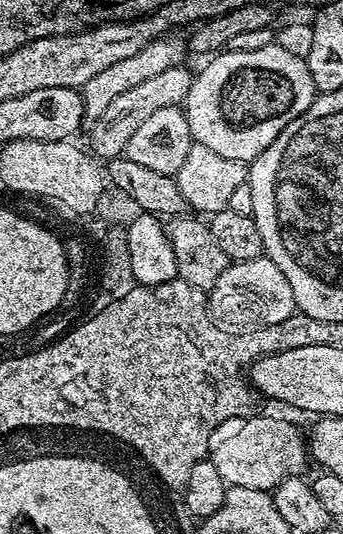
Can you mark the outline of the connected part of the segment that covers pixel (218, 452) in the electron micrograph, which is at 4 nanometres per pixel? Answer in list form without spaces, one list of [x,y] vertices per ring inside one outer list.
[[[259,414],[244,418],[230,429],[213,432],[209,458],[213,465],[217,465],[217,473],[221,473],[228,487],[261,489],[271,493],[281,485],[281,481],[304,474],[303,470],[309,464],[309,443],[304,432],[302,435],[293,424]]]

